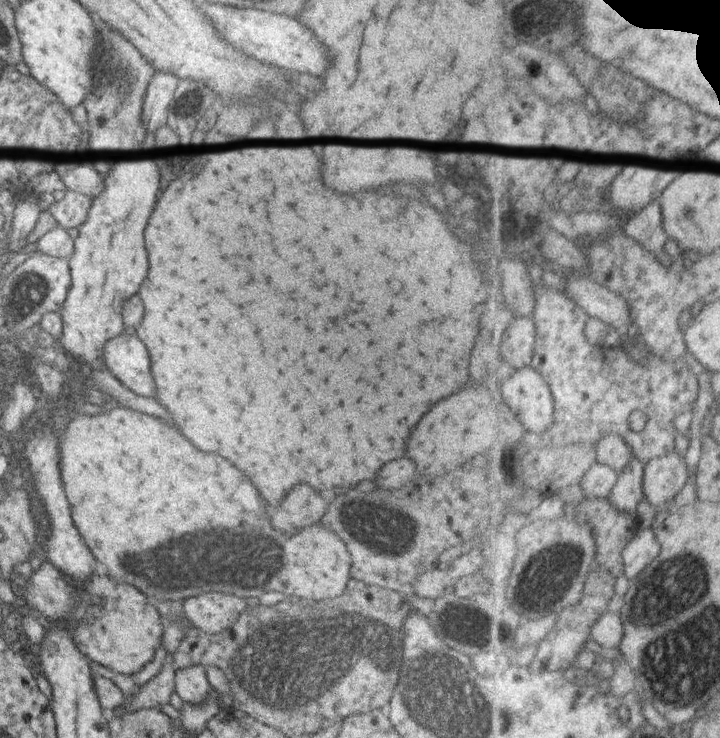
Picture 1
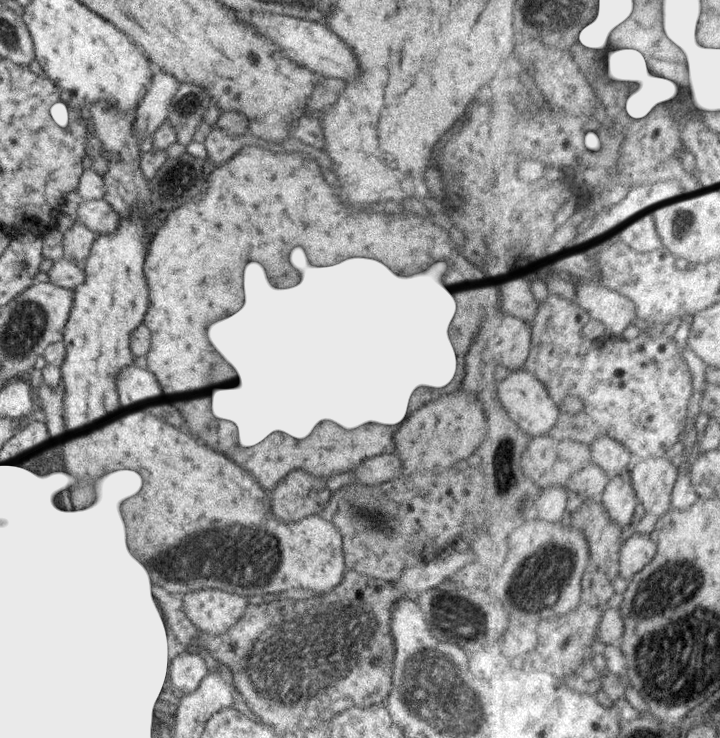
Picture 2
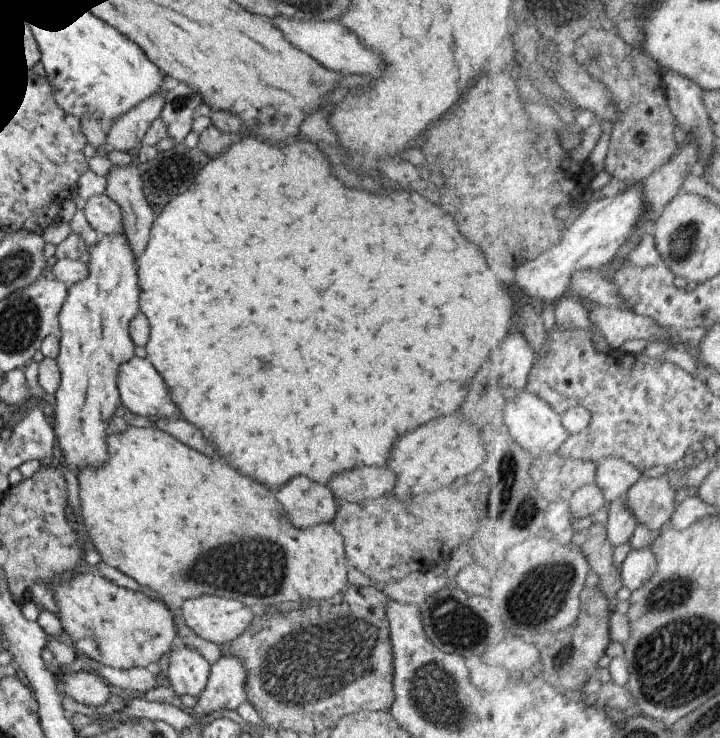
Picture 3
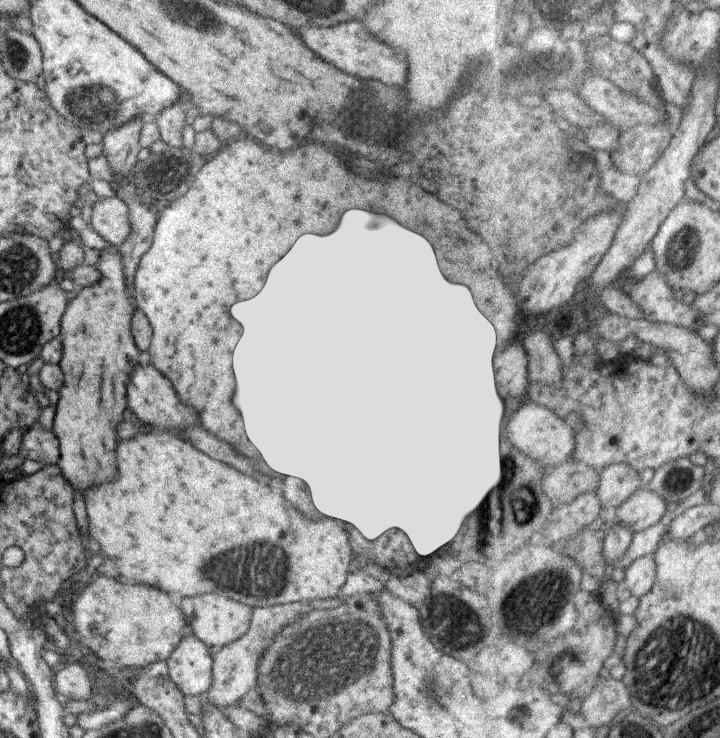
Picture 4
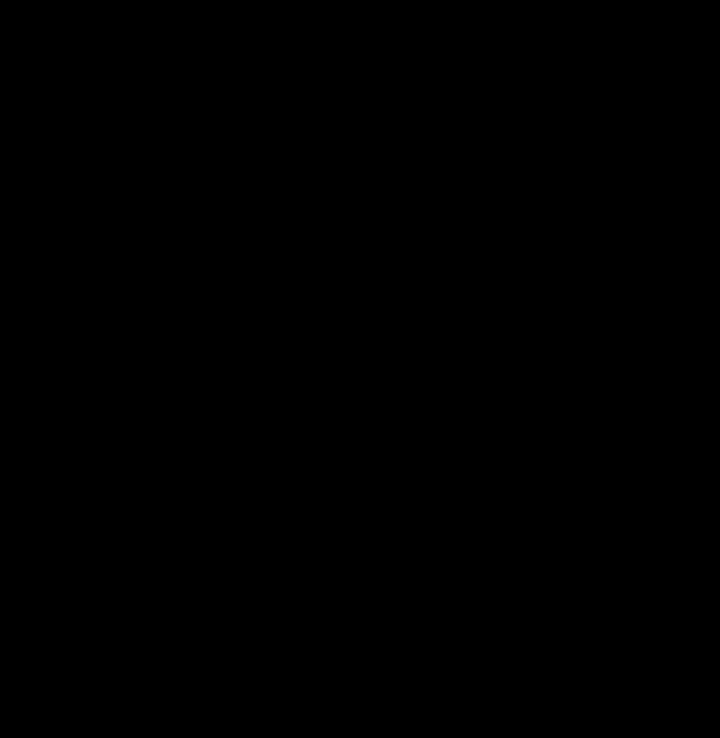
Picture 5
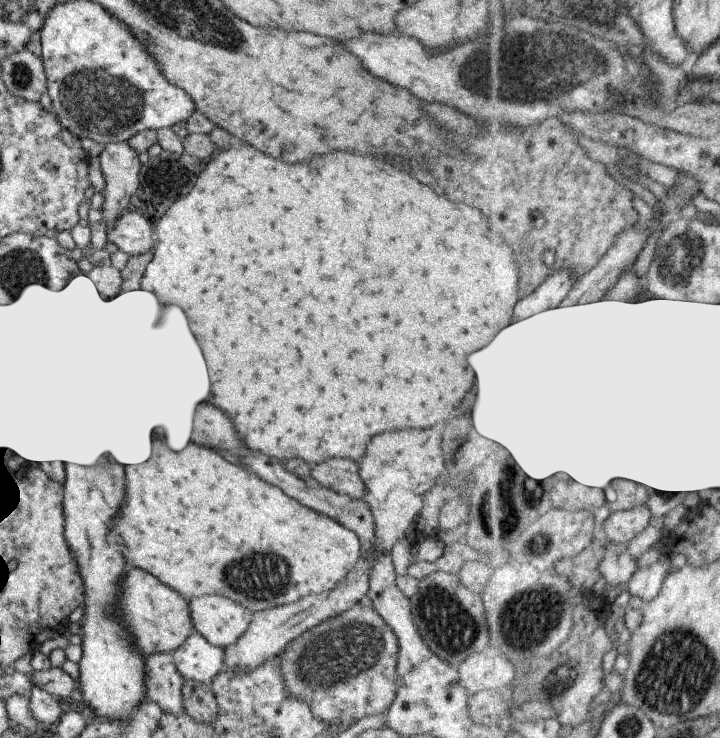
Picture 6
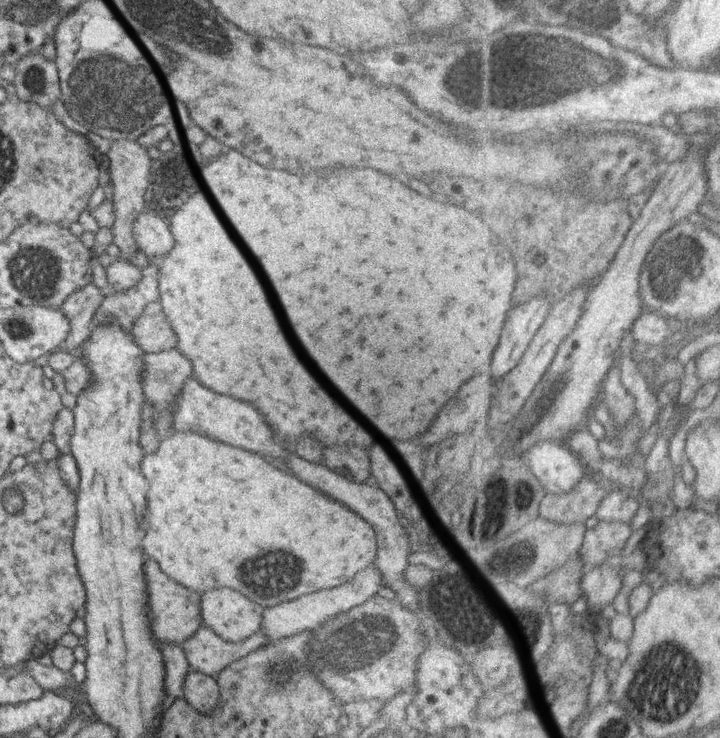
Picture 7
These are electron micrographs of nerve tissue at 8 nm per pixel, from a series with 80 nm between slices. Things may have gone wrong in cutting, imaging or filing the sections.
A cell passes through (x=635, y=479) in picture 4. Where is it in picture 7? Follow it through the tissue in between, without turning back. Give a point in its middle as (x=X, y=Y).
(x=621, y=507)

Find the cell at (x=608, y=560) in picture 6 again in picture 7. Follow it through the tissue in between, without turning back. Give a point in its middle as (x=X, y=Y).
(x=602, y=585)

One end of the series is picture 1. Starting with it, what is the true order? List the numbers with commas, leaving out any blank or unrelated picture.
1, 2, 3, 4, 6, 7

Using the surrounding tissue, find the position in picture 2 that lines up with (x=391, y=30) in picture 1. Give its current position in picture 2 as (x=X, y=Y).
(x=395, y=29)

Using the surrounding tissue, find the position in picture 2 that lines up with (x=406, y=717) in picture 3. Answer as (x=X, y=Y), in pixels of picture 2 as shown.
(x=403, y=709)

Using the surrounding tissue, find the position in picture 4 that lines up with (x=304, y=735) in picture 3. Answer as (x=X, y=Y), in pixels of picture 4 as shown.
(x=304, y=735)

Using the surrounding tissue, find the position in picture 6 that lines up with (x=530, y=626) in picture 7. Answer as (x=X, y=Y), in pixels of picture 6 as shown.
(x=549, y=614)

